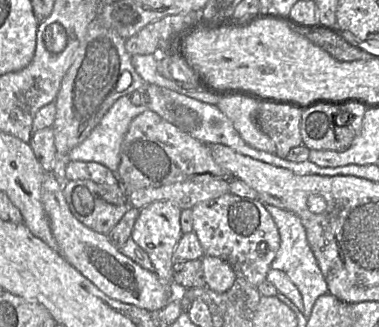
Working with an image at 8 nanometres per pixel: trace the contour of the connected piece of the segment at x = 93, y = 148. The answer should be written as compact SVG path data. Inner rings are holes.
M128 95L120 97L89 136L69 152L69 160L96 162L116 173L121 160L121 144L130 123L147 110L147 105L132 104Z

